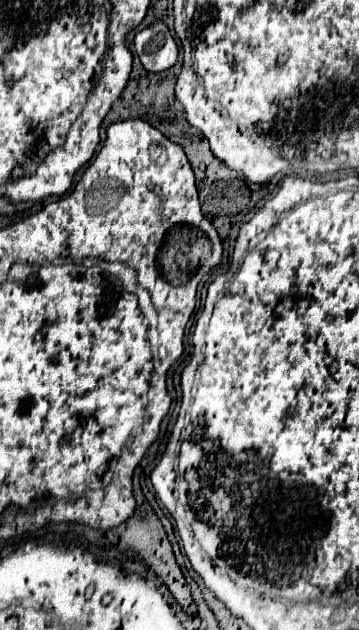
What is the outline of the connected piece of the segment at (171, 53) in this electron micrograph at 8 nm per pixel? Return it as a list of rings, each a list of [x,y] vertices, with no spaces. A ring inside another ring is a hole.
[[[152,23],[134,37],[134,49],[146,71],[160,73],[176,65],[178,47],[164,23]]]

